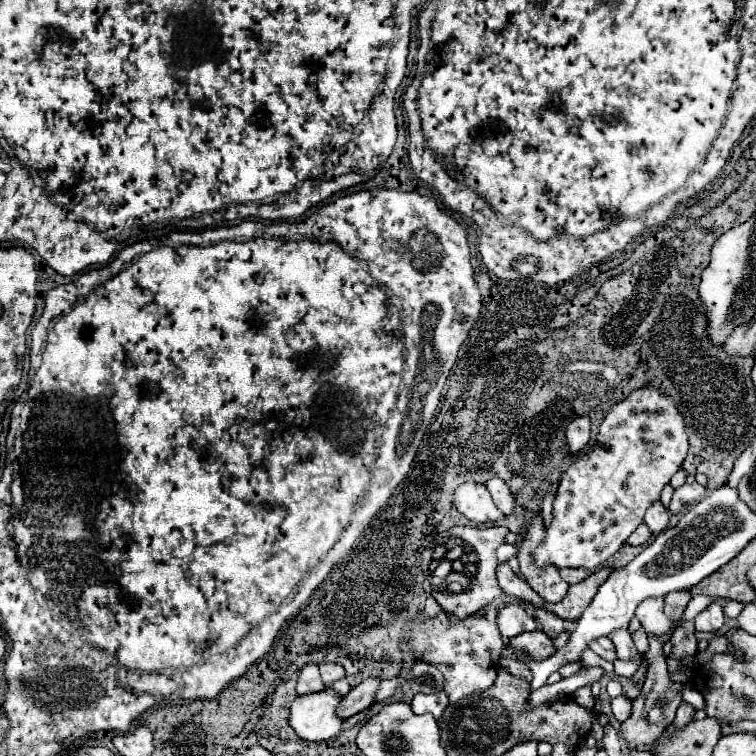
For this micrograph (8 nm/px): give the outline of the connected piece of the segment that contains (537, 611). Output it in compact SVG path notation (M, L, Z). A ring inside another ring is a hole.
M534 608L534 618L540 622L542 632L548 638L556 638L560 632L564 632L564 620L560 620L554 612L548 612L544 608Z

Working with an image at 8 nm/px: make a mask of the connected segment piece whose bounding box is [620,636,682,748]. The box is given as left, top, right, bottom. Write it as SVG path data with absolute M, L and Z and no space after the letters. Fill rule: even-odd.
M648 636L650 650L646 652L648 674L646 674L646 680L642 684L644 696L640 696L638 700L634 700L634 708L632 708L630 720L626 720L624 724L620 724L622 738L626 740L626 744L630 748L642 748L646 744L652 744L656 738L660 738L660 734L666 730L666 726L672 724L674 714L676 714L676 708L682 702L682 696L680 696L682 684L672 684L670 682L668 666L666 666L666 656L662 652L662 648L664 648L664 644L668 640L670 640L670 636Z

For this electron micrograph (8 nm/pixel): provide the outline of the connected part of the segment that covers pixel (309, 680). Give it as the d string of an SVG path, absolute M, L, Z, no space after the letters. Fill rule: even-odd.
M306 664L302 670L300 670L300 676L298 676L298 694L304 694L304 692L320 692L324 688L324 682L320 678L320 672L318 672L318 666L316 664Z

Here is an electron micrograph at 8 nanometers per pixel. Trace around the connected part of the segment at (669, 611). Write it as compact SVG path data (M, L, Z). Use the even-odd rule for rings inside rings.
M672 592L664 598L664 602L666 602L666 606L664 606L666 616L670 620L680 620L680 616L684 614L686 604L690 602L690 594L688 592Z

